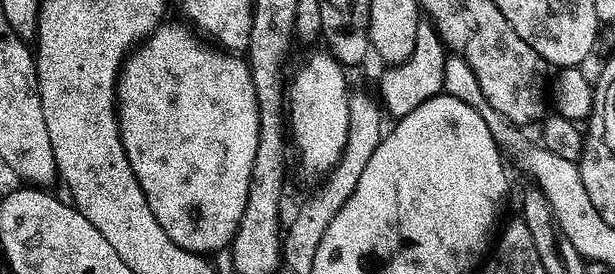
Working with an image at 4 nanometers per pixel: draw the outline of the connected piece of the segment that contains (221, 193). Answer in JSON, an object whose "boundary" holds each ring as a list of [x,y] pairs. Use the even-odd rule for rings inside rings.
{"boundary":[[[167,23],[157,27],[124,62],[118,88],[120,136],[124,142],[126,157],[130,157],[134,177],[138,177],[138,181],[142,185],[142,193],[146,193],[146,201],[150,201],[150,209],[154,209],[154,217],[158,217],[158,225],[162,225],[162,229],[166,229],[166,237],[170,237],[170,241],[174,241],[174,245],[187,251],[193,251],[195,255],[212,257],[223,252],[235,239],[237,233],[240,232],[242,217],[246,213],[254,173],[254,161],[258,157],[258,145],[260,144],[260,102],[256,100],[256,86],[252,83],[251,66],[243,58],[232,53],[211,51],[210,48],[203,47],[196,40],[195,33],[197,34],[197,32],[191,26],[188,28],[183,27],[180,23]]]}

